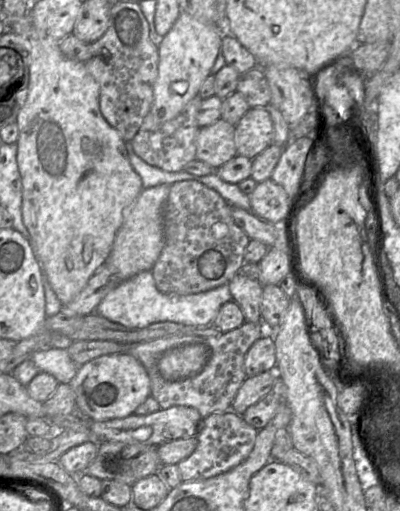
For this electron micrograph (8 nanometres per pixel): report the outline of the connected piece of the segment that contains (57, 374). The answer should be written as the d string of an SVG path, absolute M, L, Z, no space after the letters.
M52 347L41 349L30 358L39 369L39 372L52 375L61 384L69 384L79 369L66 349Z

